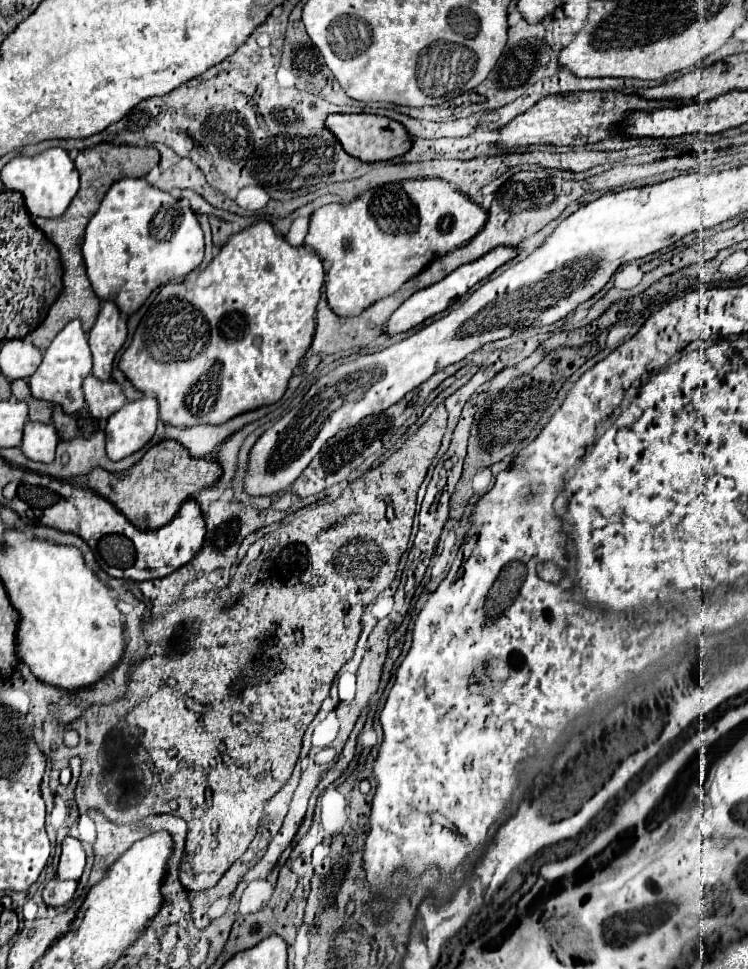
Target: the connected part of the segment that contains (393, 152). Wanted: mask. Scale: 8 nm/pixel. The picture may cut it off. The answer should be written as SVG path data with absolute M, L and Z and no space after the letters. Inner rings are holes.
M329 114L325 120L325 128L329 128L333 136L337 136L345 152L349 152L349 156L363 162L391 160L395 156L403 156L411 146L405 126L401 126L391 118L383 118L375 114Z

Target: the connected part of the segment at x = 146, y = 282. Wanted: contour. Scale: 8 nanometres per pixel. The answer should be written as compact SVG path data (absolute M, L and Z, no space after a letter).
M121 178L105 194L99 212L89 220L83 240L83 260L87 278L101 300L113 300L123 314L135 314L149 294L175 278L187 276L203 260L203 232L187 200L177 200L167 192L147 184L145 178Z

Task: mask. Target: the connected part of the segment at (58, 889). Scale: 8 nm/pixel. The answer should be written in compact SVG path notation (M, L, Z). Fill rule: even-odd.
M53 878L53 880L47 882L47 886L43 890L43 900L45 900L47 906L61 908L61 906L65 906L73 898L75 890L77 890L77 882Z

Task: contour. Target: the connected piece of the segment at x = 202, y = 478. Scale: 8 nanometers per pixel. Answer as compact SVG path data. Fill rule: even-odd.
M173 440L161 442L157 446L151 446L145 456L133 464L133 468L125 472L107 472L103 468L93 468L87 474L81 476L81 486L93 490L107 502L111 502L119 512L131 520L133 526L137 526L143 532L157 530L173 520L179 506L189 498L195 496L201 488L217 482L221 476L221 468L217 462L211 460L195 460L189 456L189 452Z

